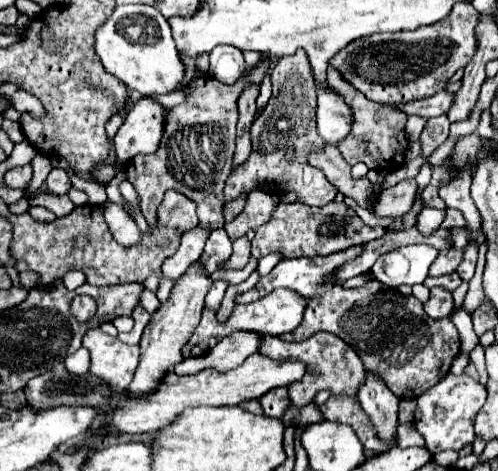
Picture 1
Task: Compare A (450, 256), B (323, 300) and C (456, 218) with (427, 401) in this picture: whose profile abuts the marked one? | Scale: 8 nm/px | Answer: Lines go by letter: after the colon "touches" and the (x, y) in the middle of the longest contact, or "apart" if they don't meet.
A: apart
B: touches (432, 385)
C: apart

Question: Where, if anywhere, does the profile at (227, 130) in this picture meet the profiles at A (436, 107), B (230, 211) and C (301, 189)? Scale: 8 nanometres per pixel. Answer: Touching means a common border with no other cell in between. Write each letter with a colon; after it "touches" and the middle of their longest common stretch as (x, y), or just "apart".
A: apart
B: touches (222, 212)
C: touches (224, 185)

